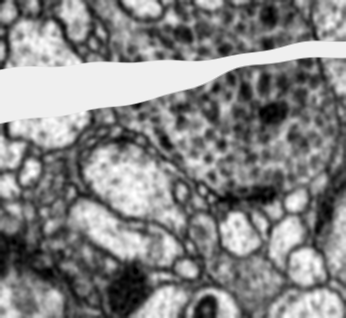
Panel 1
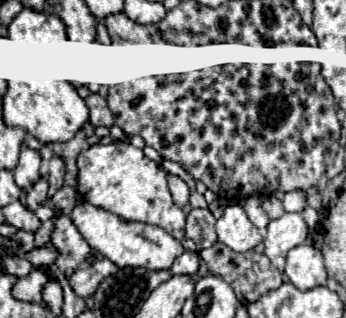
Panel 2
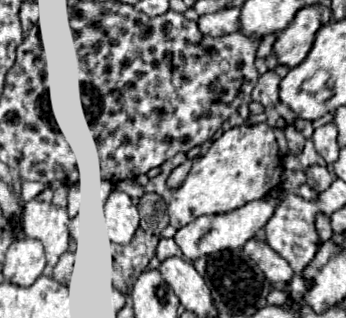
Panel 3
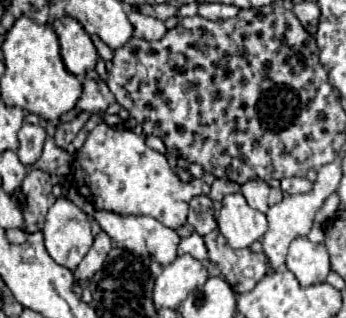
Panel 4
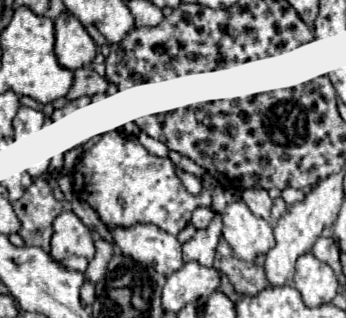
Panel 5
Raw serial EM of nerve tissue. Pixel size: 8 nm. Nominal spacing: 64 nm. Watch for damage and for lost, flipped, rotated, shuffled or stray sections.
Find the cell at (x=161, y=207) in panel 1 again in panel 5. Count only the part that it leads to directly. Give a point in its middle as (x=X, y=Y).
(x=116, y=175)

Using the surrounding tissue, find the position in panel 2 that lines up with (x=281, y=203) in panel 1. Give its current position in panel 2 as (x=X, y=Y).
(x=279, y=202)

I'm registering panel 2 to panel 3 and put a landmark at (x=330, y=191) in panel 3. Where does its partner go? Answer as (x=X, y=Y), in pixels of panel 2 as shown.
(x=27, y=214)

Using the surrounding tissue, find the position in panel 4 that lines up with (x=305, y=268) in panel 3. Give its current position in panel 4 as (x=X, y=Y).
(x=60, y=272)

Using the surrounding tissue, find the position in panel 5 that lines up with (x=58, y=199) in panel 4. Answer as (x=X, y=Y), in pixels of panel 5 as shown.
(x=61, y=207)

